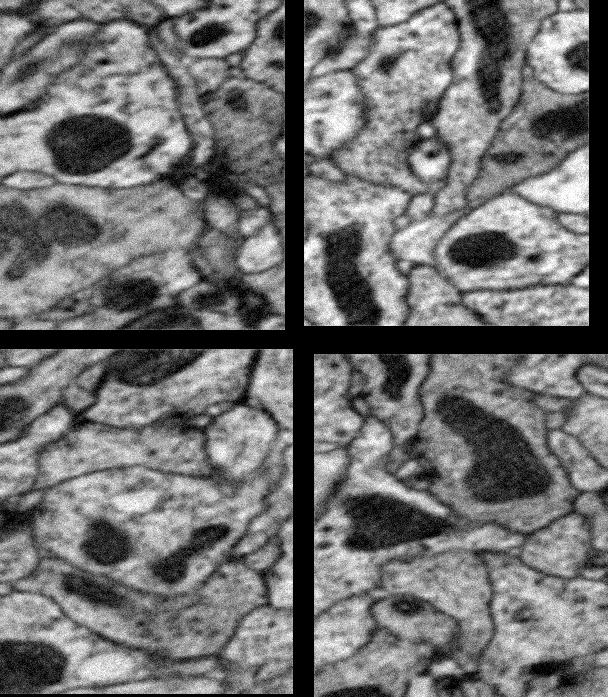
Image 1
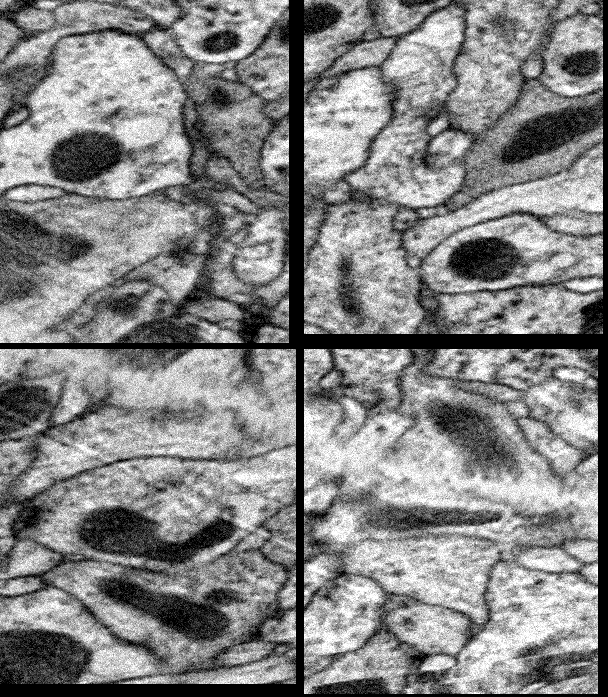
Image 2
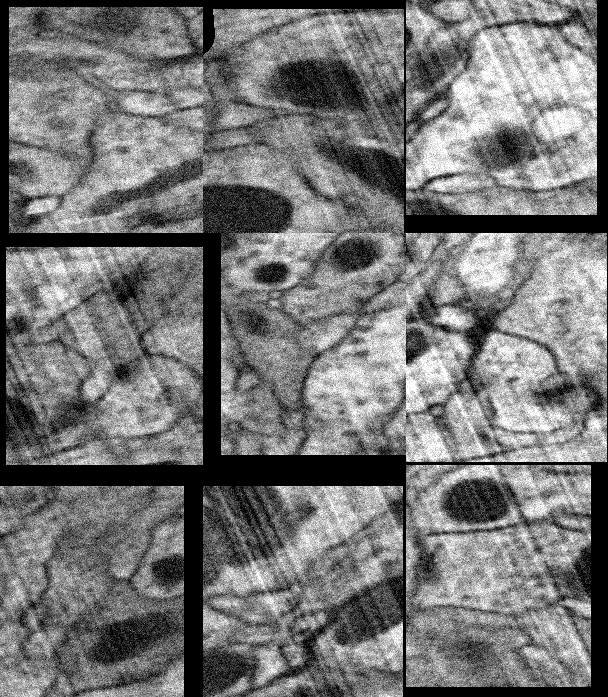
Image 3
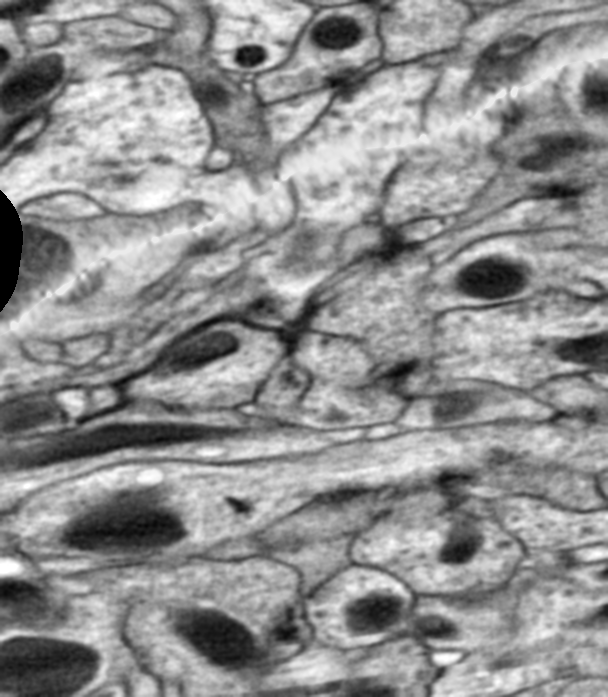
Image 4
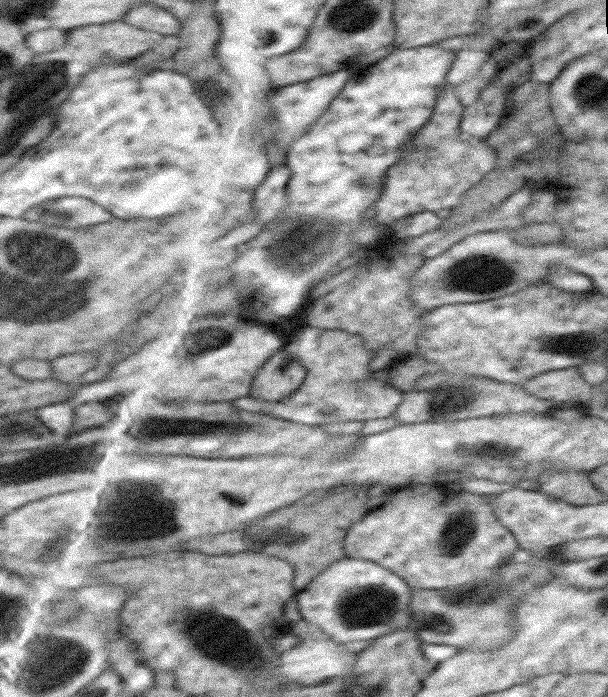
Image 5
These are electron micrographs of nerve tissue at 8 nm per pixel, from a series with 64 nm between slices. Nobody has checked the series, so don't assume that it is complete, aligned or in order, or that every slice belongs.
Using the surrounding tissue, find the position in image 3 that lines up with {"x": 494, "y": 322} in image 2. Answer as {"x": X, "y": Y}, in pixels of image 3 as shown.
{"x": 492, "y": 561}

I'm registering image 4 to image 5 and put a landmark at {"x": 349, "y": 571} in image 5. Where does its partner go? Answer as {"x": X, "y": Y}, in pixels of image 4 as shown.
{"x": 355, "y": 577}

